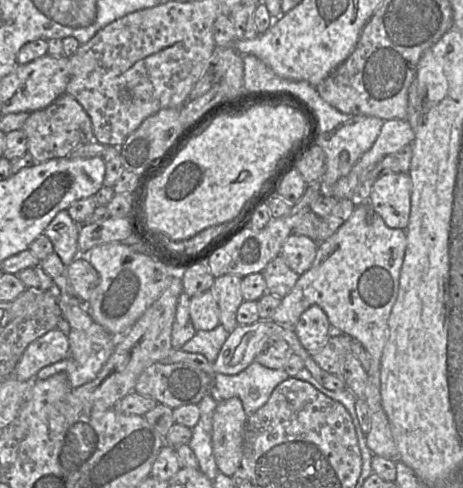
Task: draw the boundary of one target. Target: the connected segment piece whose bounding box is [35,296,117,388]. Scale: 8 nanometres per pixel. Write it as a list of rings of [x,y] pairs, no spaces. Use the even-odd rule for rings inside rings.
[[[62,296],[62,298],[59,298],[59,306],[62,310],[63,319],[70,325],[68,334],[69,355],[59,362],[55,362],[40,369],[35,379],[43,380],[54,374],[64,372],[67,374],[72,388],[78,388],[96,378],[104,364],[113,354],[117,337],[114,337],[105,328],[96,323],[92,319],[87,308],[78,300],[78,298],[72,297],[70,305],[67,306],[63,301]],[[96,343],[102,346],[100,352],[94,352],[92,350],[92,346]]]

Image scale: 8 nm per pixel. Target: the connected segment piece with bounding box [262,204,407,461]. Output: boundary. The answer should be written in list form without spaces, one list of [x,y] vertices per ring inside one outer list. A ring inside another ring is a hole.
[[[368,204],[356,206],[349,219],[331,237],[318,243],[311,268],[299,276],[293,289],[281,299],[271,317],[262,319],[294,327],[307,308],[318,305],[326,313],[332,327],[365,347],[371,359],[364,395],[371,419],[366,444],[373,455],[393,461],[399,460],[399,452],[382,405],[381,357],[389,337],[388,320],[399,292],[406,245],[405,230],[388,227]]]

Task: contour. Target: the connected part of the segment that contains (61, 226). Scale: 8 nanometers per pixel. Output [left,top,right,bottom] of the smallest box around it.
[43,210,80,266]

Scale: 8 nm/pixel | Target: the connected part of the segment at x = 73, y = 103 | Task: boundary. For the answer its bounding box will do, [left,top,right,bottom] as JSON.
[23,94,94,162]

